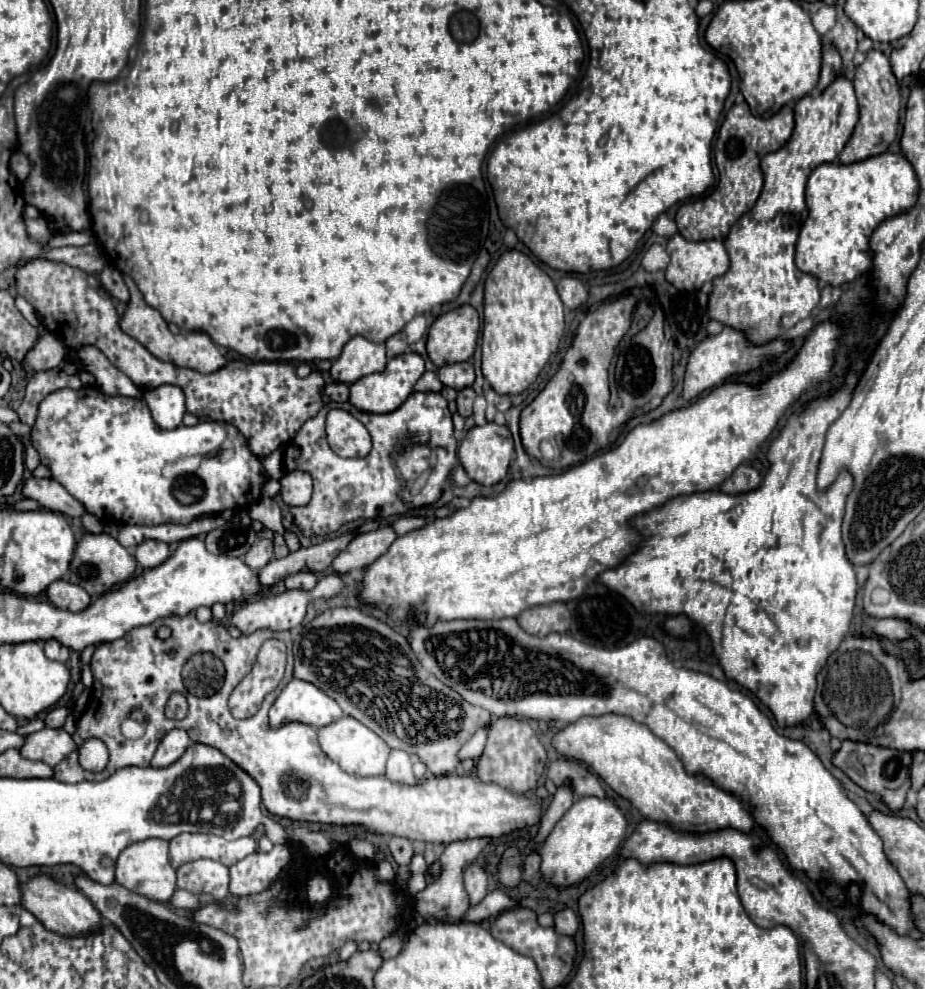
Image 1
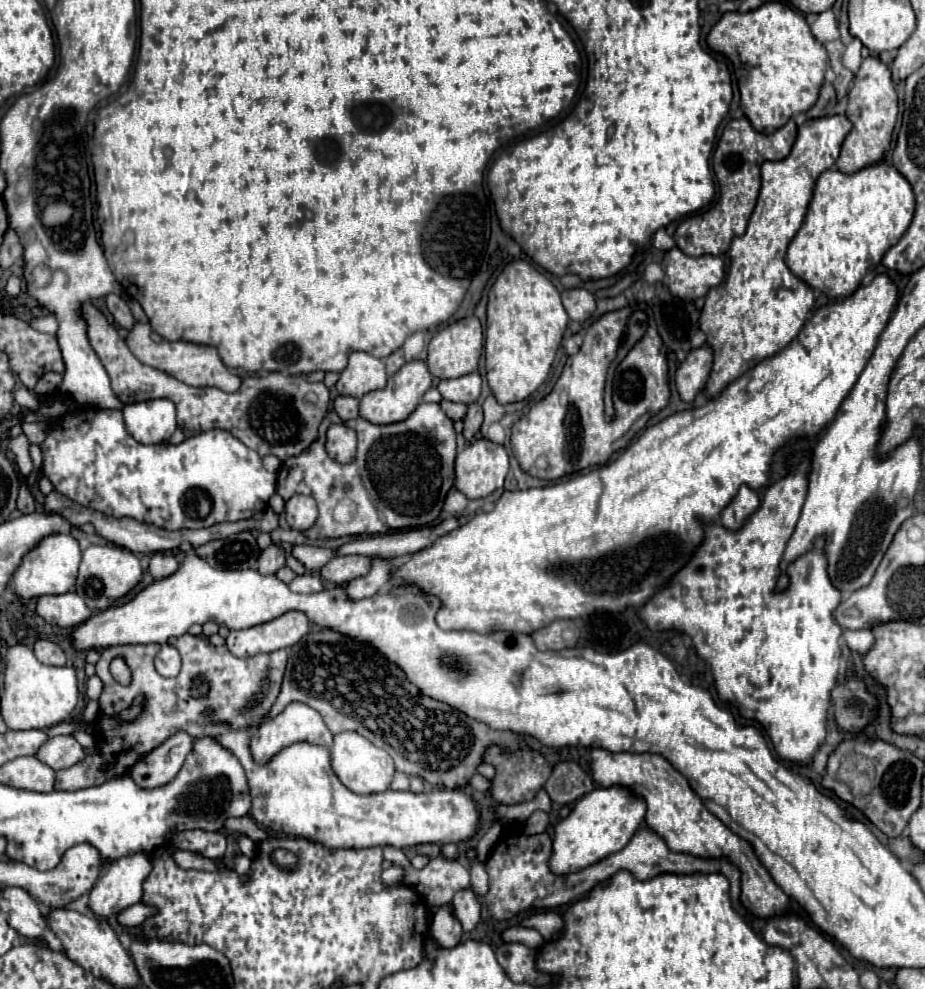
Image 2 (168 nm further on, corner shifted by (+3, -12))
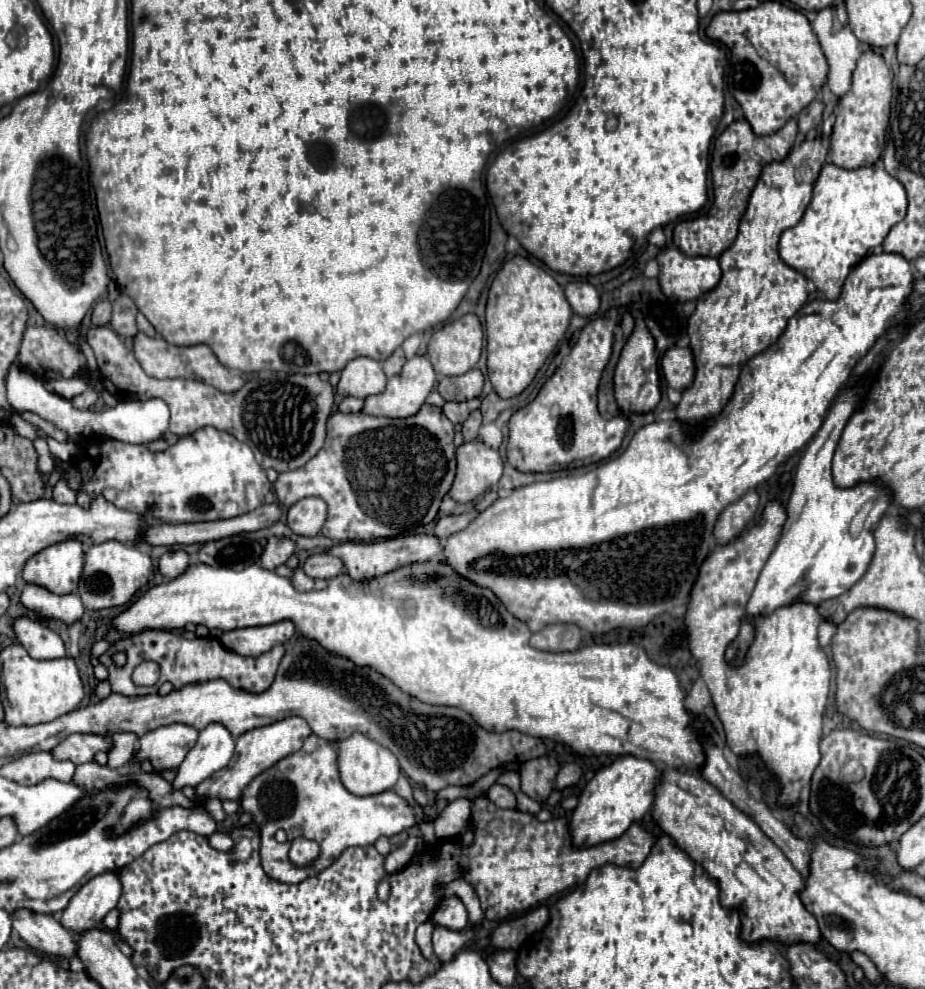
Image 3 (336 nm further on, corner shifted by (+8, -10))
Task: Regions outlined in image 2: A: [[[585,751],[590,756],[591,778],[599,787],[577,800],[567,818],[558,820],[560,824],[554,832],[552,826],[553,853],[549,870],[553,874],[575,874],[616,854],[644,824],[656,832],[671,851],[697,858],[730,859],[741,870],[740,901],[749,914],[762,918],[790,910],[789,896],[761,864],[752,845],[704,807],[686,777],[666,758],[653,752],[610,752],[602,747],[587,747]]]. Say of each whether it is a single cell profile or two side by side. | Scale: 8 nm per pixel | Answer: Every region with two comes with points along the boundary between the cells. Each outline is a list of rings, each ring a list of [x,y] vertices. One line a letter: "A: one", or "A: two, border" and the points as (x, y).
A: two, border (599, 787), (620, 785), (639, 797), (645, 806), (643, 823)

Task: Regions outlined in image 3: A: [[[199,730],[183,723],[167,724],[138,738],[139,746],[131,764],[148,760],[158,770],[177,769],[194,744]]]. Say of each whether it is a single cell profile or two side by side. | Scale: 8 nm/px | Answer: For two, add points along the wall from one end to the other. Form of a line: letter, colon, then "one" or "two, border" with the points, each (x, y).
A: one

